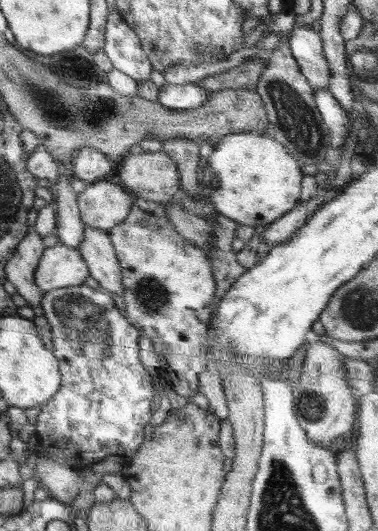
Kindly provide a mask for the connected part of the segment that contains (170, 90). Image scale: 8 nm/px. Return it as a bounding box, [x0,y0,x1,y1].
[158,83,211,111]

